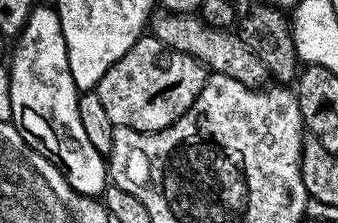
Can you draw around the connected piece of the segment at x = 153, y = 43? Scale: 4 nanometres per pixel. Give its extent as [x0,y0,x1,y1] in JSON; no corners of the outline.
[95,33,209,131]

